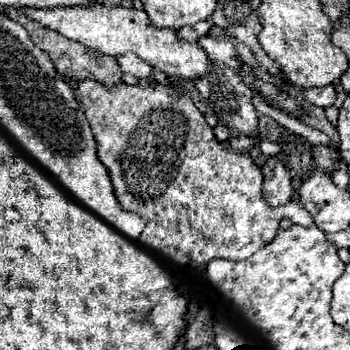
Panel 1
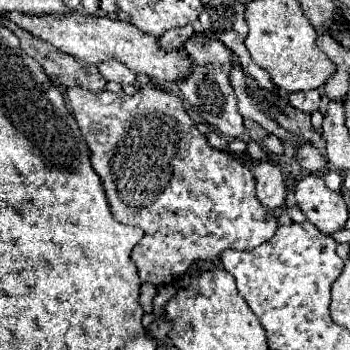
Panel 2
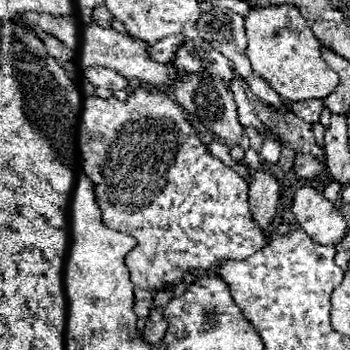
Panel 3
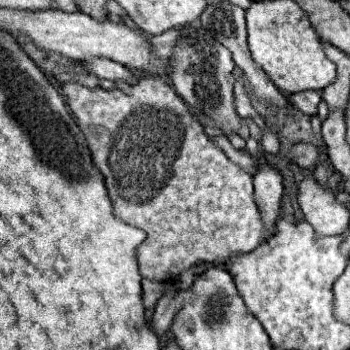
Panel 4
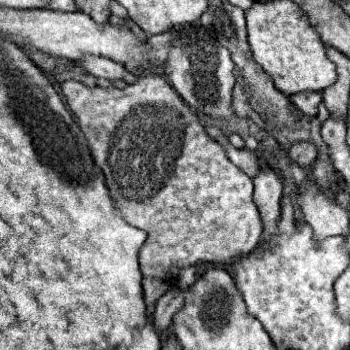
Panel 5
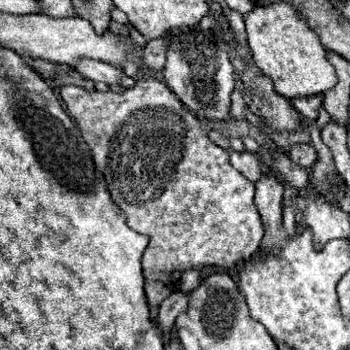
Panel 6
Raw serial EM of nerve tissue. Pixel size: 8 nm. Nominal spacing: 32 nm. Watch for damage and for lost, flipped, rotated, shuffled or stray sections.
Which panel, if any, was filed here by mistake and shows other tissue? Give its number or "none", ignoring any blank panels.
none

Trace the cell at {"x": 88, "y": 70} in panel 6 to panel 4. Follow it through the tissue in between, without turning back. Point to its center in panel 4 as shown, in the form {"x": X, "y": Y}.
{"x": 104, "y": 69}

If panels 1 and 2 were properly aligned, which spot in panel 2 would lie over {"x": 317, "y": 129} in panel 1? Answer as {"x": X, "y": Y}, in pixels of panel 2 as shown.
{"x": 304, "y": 134}

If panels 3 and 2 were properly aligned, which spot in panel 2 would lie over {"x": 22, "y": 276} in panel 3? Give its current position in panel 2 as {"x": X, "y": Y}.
{"x": 3, "y": 273}

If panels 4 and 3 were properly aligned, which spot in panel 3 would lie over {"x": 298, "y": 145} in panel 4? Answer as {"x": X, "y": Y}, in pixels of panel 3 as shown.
{"x": 298, "y": 154}

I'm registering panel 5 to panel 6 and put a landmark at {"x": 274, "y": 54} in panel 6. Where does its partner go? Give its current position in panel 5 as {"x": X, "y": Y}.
{"x": 275, "y": 51}

